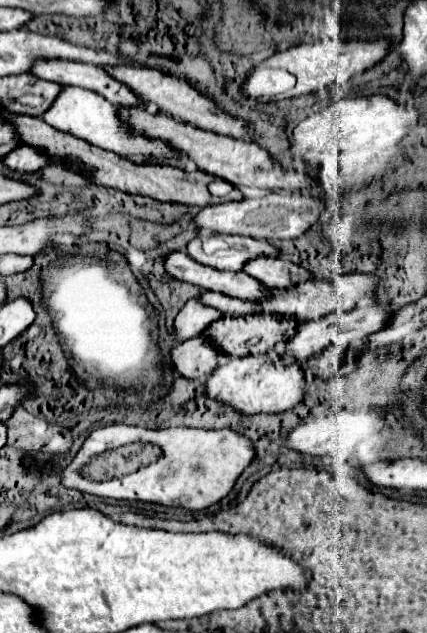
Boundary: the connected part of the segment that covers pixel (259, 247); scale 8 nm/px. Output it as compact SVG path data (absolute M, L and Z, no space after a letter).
M218 233L208 237L194 237L186 245L186 253L194 261L220 271L240 271L246 261L258 255L282 257L278 249L274 249L266 241L242 235L218 235Z

